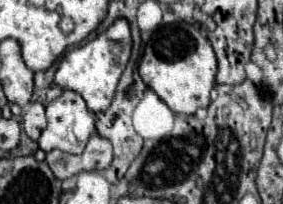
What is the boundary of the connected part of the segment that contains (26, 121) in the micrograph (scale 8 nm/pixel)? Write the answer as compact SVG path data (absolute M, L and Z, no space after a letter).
M32 101L28 107L24 107L24 113L20 117L20 125L24 133L30 139L38 139L40 133L46 129L46 115L44 115L44 105L38 101Z

